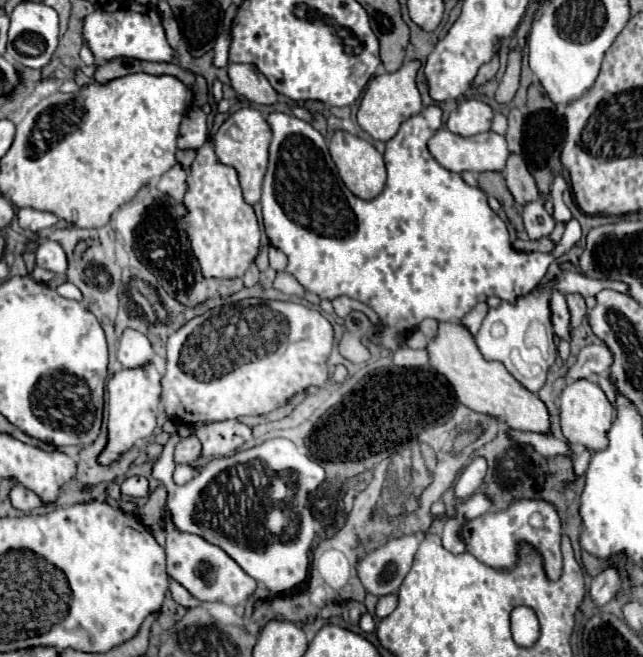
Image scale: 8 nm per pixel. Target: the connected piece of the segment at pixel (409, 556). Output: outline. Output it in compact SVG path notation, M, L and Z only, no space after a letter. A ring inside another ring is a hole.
M403 536L389 540L383 548L373 550L359 562L359 580L373 596L397 594L403 578L407 576L419 540Z

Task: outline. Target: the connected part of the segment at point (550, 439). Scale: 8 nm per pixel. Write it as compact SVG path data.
M509 432L511 440L517 444L531 444L543 456L573 456L569 444L565 440L557 440L555 436L545 434L531 434L531 432Z

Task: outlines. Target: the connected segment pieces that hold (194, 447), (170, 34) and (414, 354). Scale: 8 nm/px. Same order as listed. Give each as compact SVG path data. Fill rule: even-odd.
M195 436L191 438L185 438L181 440L177 446L175 446L175 462L193 462L193 458L197 458L201 452L201 444Z
M163 18L163 28L165 28L165 34L167 34L167 42L171 44L171 48L177 48L179 44L179 38L181 38L181 32L179 32L179 24L175 18Z
M401 346L397 352L393 352L393 362L403 368L419 368L429 364L427 350L413 350L409 346Z

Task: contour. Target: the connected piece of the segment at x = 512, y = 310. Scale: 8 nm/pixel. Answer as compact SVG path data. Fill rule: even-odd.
M569 272L537 286L527 296L519 296L515 302L501 302L497 308L489 308L479 332L475 334L475 342L485 360L501 362L527 390L537 392L547 378L549 368L555 364L557 346L555 334L551 328L551 292L559 290L563 294L579 292L584 298L594 297L601 290L611 288L626 293L627 286L617 280L589 280L575 272L575 282L569 280Z

